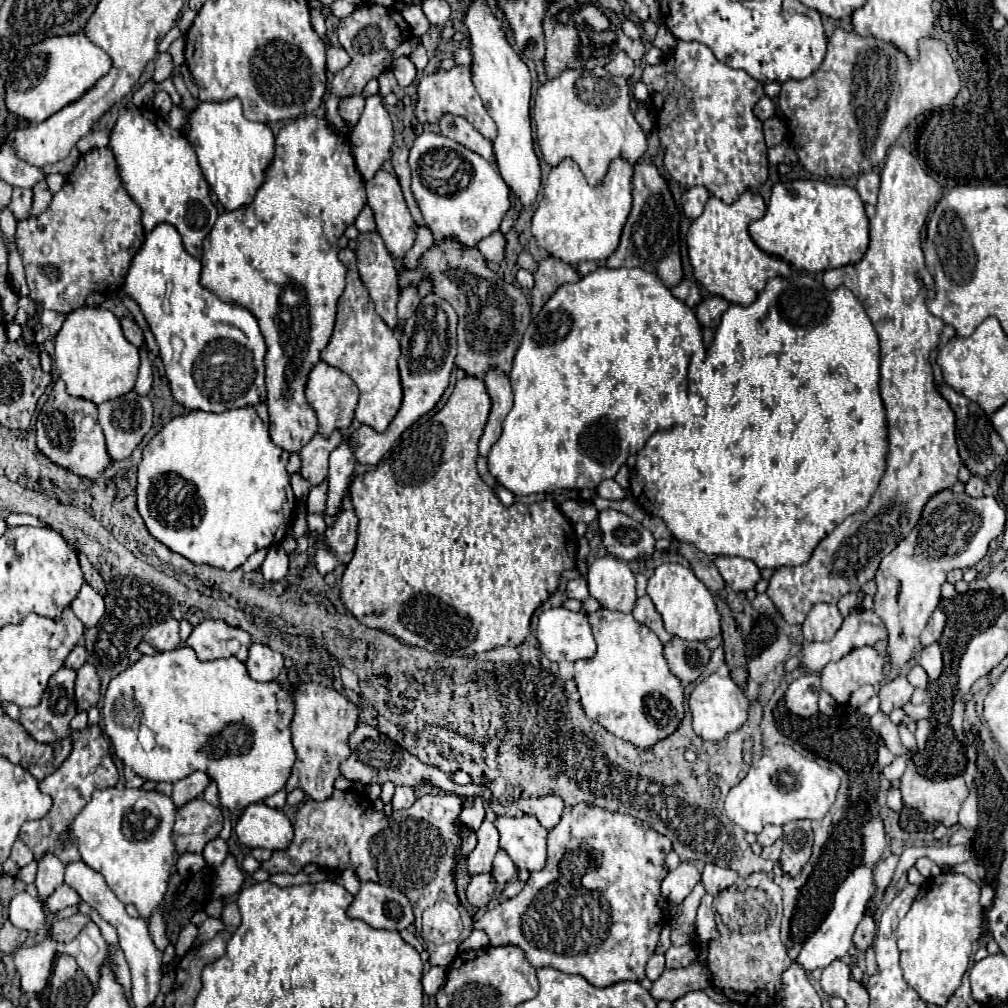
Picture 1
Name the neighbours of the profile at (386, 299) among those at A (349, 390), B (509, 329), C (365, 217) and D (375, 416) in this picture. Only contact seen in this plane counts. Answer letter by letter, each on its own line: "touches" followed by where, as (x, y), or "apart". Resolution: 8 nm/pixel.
A: apart
B: touches (397, 278)
C: touches (368, 231)
D: touches (369, 295)

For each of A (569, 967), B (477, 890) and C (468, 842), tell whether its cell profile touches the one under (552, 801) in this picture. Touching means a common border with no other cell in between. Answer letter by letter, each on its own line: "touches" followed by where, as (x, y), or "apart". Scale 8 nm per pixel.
A: touches (559, 820)
B: apart
C: apart

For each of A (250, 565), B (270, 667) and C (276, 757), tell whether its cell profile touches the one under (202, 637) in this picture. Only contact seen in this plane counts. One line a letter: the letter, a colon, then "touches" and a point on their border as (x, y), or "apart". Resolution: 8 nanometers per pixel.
A: apart
B: touches (248, 652)
C: touches (212, 659)

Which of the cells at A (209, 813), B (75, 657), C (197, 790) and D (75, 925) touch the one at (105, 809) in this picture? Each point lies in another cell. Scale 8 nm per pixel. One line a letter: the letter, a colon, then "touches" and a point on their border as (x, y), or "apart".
A: touches (171, 832)
B: apart
C: touches (164, 794)
D: apart

